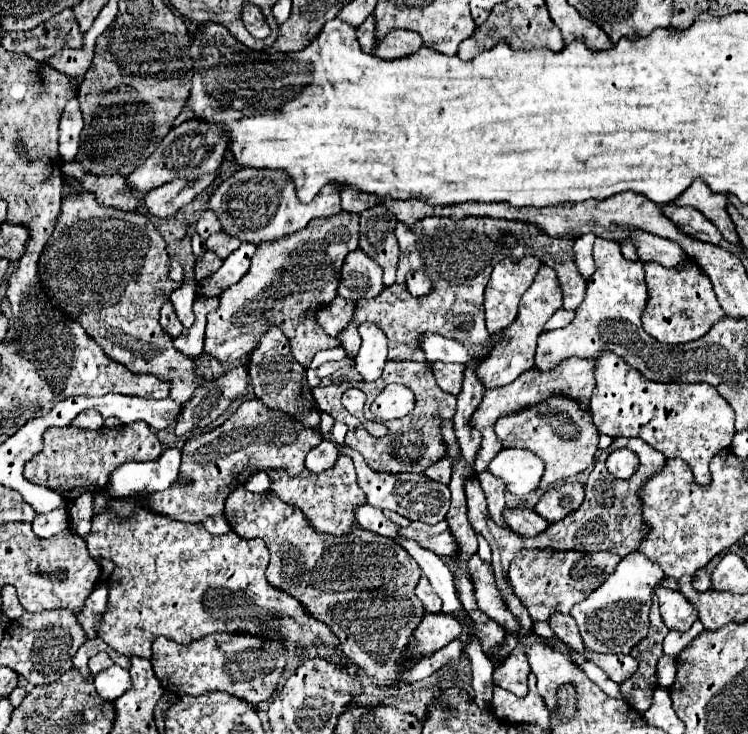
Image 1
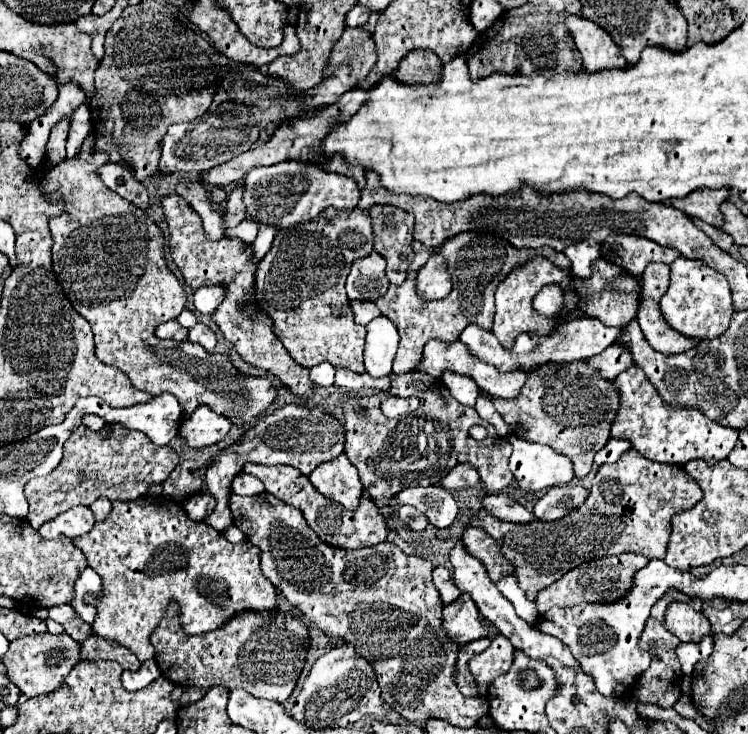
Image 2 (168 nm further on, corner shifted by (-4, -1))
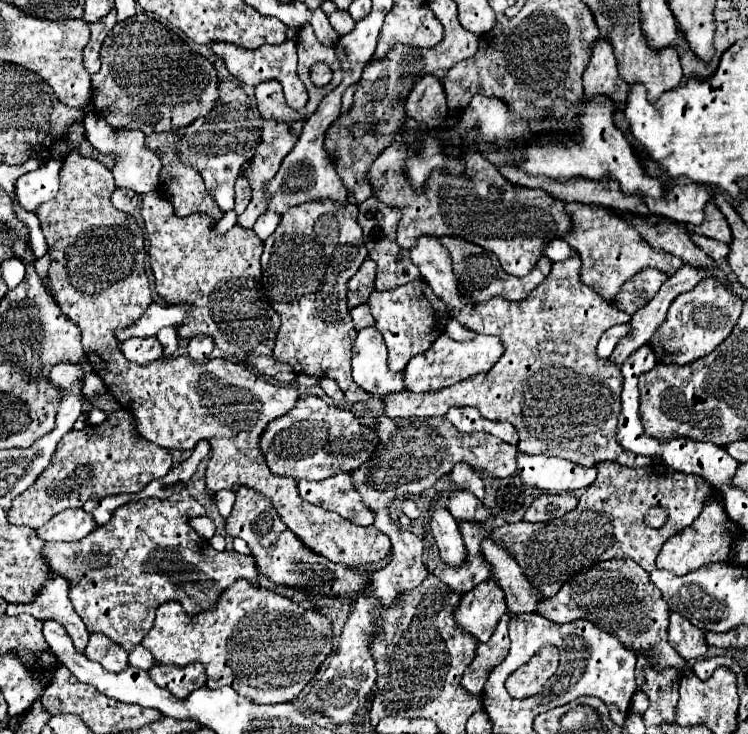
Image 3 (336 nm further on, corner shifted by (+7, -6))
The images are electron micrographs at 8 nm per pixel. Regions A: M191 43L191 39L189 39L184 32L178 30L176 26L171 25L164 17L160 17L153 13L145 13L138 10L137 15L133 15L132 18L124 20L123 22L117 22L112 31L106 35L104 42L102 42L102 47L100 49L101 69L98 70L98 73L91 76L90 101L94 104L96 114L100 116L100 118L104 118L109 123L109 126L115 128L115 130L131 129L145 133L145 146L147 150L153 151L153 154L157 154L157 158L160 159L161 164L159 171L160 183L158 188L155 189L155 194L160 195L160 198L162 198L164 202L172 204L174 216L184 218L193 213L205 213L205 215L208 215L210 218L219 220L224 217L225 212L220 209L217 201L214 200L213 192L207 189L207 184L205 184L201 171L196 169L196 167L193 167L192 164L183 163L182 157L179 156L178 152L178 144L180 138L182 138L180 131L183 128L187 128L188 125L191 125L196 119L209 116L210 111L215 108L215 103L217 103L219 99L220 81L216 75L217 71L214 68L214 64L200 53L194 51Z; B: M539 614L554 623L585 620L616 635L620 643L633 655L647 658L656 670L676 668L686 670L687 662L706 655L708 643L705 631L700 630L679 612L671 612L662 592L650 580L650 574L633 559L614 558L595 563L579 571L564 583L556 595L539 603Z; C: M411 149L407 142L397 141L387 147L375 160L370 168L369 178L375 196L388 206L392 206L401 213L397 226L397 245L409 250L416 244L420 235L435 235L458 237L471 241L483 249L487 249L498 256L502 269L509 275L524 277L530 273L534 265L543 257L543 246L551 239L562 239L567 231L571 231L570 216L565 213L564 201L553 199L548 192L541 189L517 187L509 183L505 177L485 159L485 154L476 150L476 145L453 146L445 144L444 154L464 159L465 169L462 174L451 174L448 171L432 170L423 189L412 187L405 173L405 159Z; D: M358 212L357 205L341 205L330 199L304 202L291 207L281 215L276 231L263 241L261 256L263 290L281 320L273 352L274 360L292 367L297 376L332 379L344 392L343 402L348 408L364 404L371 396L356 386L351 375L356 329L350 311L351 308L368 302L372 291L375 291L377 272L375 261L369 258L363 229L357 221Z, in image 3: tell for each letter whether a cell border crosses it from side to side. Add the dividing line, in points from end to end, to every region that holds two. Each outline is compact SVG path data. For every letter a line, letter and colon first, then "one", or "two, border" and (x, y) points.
A: two, border (179, 132), (169, 130), (150, 132), (145, 135)
B: two, border (671, 612), (668, 617), (667, 640), (687, 661)
C: one
D: two, border (368, 258), (361, 263), (347, 281), (346, 297), (347, 305), (350, 308)

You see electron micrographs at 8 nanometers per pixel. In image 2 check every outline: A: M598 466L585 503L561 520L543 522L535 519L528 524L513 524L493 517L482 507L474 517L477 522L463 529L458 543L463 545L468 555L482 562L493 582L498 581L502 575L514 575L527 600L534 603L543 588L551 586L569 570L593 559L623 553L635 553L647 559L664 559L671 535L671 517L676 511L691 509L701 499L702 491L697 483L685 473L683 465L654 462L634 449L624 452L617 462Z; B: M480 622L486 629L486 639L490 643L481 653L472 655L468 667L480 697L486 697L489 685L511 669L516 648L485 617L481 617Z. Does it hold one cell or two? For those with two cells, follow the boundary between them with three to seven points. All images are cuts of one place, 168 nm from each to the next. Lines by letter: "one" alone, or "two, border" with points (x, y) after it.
A: two, border (474, 525), (479, 526), (494, 540), (498, 545), (500, 553), (513, 567), (514, 574)
B: one

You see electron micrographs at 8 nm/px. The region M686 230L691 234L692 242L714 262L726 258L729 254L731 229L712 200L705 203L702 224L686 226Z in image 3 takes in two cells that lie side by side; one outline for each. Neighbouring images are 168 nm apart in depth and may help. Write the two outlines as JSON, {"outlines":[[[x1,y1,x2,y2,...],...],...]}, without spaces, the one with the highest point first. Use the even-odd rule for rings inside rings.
{"outlines":[[[712,200,705,203,704,207,704,221,700,225,686,226,689,234,696,233,698,235,705,235,716,241,721,241,726,244,731,243,732,233,730,226,726,222,724,215,720,209,716,207]],[[696,233,691,234,691,239,692,242,694,242,700,250,704,251,704,254,708,255,709,258,712,258,714,262,726,258,729,254,729,244,724,242,716,241,716,239,706,237,705,235,698,235]]]}

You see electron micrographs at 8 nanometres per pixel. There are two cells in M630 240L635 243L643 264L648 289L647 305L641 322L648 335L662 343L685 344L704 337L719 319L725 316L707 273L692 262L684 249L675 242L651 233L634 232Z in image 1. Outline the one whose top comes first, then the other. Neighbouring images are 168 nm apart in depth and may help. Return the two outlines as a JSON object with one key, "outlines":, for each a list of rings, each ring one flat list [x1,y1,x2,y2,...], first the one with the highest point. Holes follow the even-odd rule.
{"outlines":[[[634,232,630,240,635,243,641,262,654,262,665,268,684,269,690,257,675,242,651,233]],[[644,262,643,270,648,298,641,322,643,330,659,342,678,345,699,340,716,321,725,316,713,292,709,276,696,262,688,262,681,270]]]}

